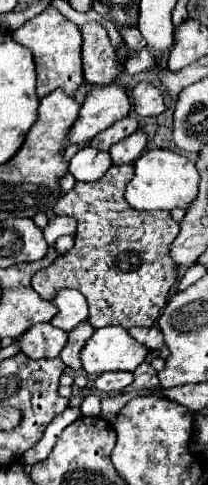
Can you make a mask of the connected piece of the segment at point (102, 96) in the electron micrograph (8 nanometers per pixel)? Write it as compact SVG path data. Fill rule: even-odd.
M109 84L109 86L95 86L79 112L79 118L75 120L71 132L69 132L69 144L79 144L85 140L91 140L101 130L111 126L113 122L125 118L131 110L131 102L127 96L127 88L121 84Z

